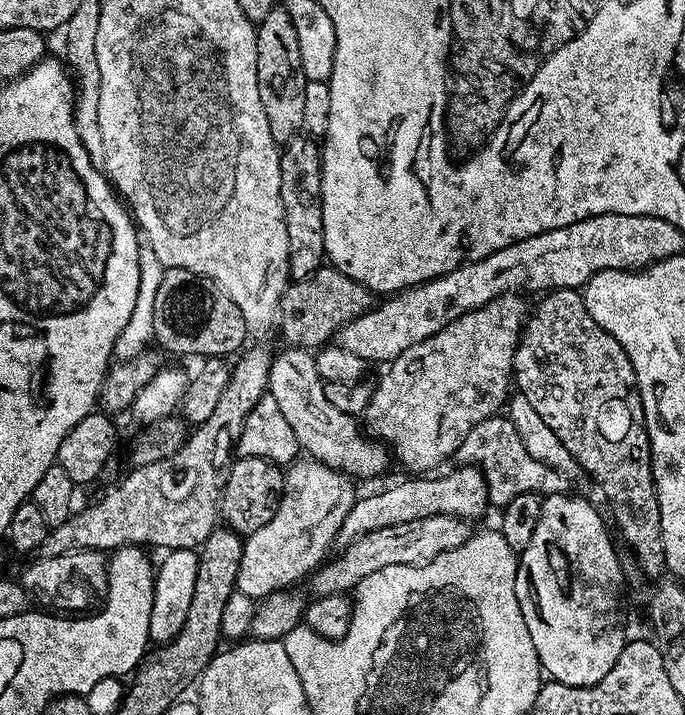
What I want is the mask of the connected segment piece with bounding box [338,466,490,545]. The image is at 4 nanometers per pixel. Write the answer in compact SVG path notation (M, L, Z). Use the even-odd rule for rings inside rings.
M479 467L460 468L457 472L448 472L437 480L432 478L408 478L400 480L381 492L372 492L369 496L361 495L354 502L350 514L342 522L338 540L341 545L357 540L362 534L370 534L370 530L382 530L382 526L398 526L402 522L414 522L414 518L430 518L431 516L457 516L469 522L476 519L490 508L488 503L488 484Z

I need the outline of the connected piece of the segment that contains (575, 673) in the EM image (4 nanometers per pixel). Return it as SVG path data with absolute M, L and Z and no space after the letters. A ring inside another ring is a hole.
M554 494L545 496L540 501L540 517L538 526L534 526L534 538L530 538L530 546L526 546L524 552L519 553L518 567L516 569L516 593L518 594L518 606L522 610L522 618L526 622L526 630L530 630L530 642L534 642L534 650L540 659L540 667L545 673L548 672L553 681L558 684L565 684L571 688L589 688L610 670L614 670L614 662L618 662L618 654L622 654L626 643L626 635L619 628L620 624L620 587L624 584L624 572L620 569L620 560L616 557L616 548L612 545L612 540L608 537L608 530L600 518L595 506L588 500L583 500L580 496L573 494Z

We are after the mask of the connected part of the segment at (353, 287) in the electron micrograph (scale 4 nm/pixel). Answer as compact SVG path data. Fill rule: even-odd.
M322 266L310 278L292 280L282 294L279 310L278 332L292 346L319 350L329 343L354 318L374 306L373 293L366 286L354 282L337 268Z

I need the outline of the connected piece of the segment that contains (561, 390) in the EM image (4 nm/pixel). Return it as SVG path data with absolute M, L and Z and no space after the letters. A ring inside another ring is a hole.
M557 288L555 292L547 293L541 300L544 301L537 308L531 309L524 331L520 334L520 345L516 347L516 357L512 363L515 387L520 387L517 388L519 395L524 396L526 402L530 402L530 406L534 406L534 410L538 410L542 422L546 422L546 426L550 426L550 430L554 430L554 434L558 434L558 442L562 442L562 446L566 446L566 450L570 450L570 454L574 454L574 458L580 463L585 473L596 479L597 486L604 491L605 498L612 503L612 520L616 523L616 528L620 531L625 546L636 555L637 566L648 576L665 575L666 554L662 542L662 522L660 521L660 507L656 497L656 483L652 477L652 447L648 441L648 431L644 425L644 411L640 401L640 389L636 387L636 372L632 369L632 357L626 354L624 347L607 330L598 326L598 322L594 322L590 310L586 310L583 295L577 289Z

